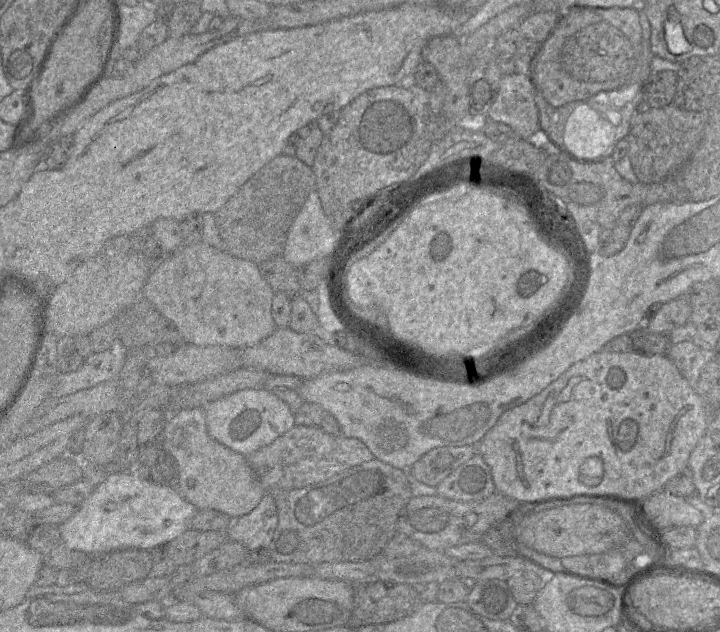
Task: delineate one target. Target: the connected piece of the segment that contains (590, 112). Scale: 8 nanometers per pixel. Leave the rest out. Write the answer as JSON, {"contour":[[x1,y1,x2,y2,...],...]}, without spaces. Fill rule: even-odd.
{"contour":[[580,103,566,121,562,143,579,157,597,157,614,142,616,129,605,113]]}

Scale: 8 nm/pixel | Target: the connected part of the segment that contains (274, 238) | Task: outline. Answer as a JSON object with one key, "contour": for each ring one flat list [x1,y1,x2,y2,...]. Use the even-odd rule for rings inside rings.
{"contour":[[279,155,274,158,214,214,225,251,255,264,282,255,292,223,312,190,316,189,311,167,295,156]]}

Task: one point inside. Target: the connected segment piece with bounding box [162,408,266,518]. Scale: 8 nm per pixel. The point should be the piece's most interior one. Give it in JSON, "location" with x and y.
{"location":[211,476]}

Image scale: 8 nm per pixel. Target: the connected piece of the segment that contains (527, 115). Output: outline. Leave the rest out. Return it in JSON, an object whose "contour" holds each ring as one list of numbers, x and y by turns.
{"contour":[[514,73,502,76,497,98,490,107,487,117,489,120,510,126,519,138,526,141,535,141,534,135,537,130,536,109,536,97,526,73]]}

